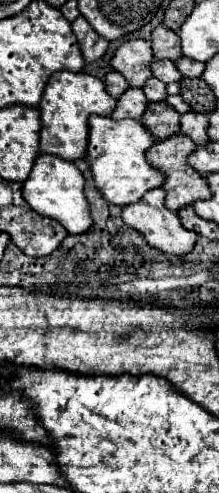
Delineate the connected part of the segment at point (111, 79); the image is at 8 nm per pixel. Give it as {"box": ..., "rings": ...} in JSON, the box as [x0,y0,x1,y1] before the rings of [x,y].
{"box":[105,71,129,99],"rings":[[[117,71],[107,73],[105,85],[107,85],[107,93],[109,93],[111,97],[115,97],[115,99],[119,99],[119,97],[129,89],[129,83],[127,83],[125,77],[123,77],[121,73],[117,73]]]}

